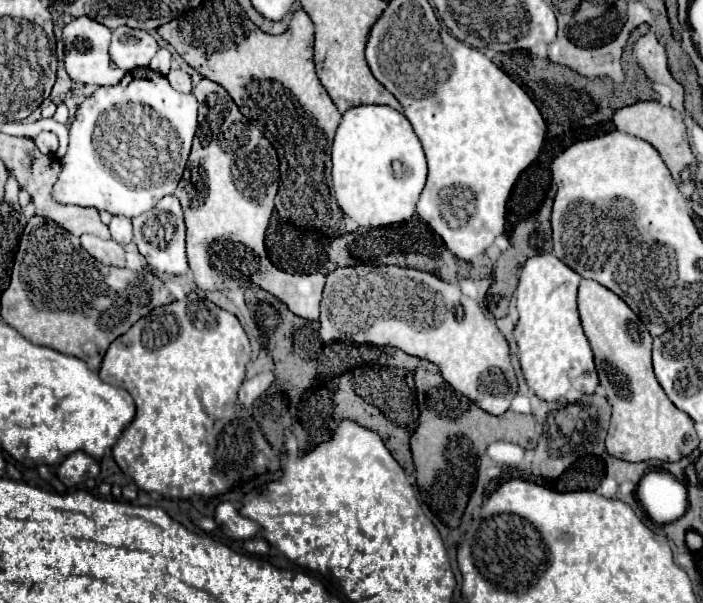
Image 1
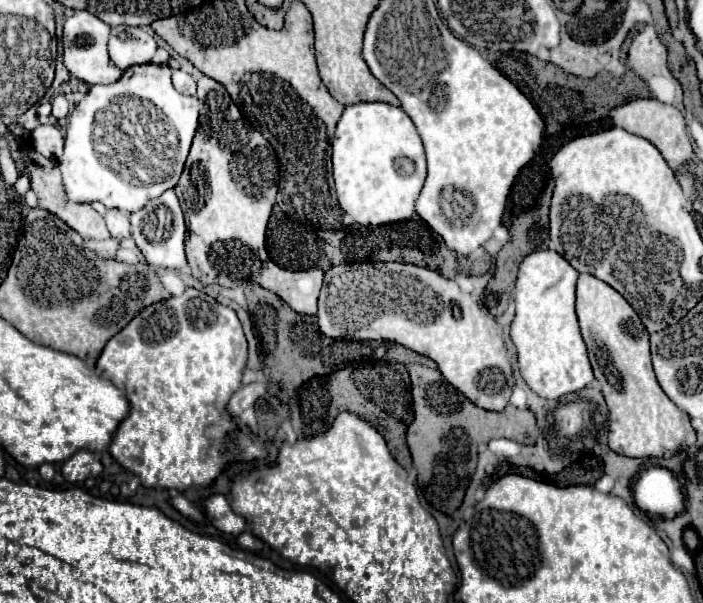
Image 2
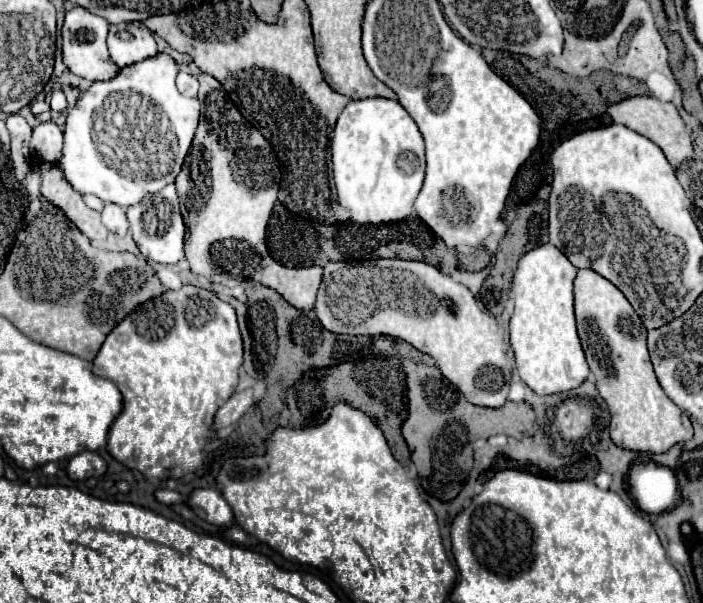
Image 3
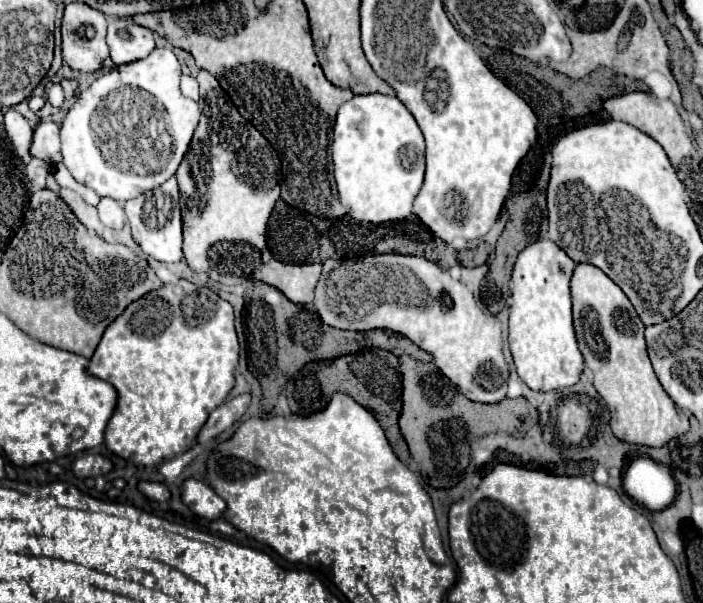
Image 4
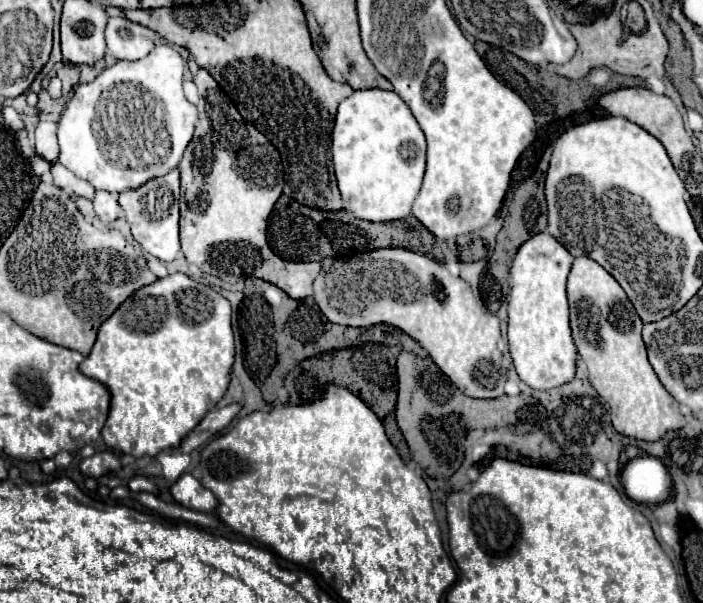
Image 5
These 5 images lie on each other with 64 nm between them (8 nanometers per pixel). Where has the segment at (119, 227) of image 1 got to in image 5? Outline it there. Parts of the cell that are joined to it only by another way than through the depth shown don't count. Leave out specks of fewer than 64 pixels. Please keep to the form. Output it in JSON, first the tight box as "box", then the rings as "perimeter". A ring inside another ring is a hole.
{"box":[94,190,122,222],"perimeter":[[[96,190],[94,192],[94,212],[98,214],[100,220],[104,222],[112,222],[118,216],[122,216],[122,208],[118,204],[118,196],[114,192],[106,192],[106,190]]]}

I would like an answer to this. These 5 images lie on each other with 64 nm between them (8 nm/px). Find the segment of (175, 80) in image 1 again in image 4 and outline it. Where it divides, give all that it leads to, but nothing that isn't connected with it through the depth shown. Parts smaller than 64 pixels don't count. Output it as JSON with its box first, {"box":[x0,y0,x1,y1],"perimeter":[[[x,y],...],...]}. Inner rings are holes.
{"box":[181,75,200,101],"perimeter":[[[182,75],[181,91],[186,97],[191,98],[194,101],[199,101],[200,99],[199,89],[196,84],[196,80],[192,76]]]}

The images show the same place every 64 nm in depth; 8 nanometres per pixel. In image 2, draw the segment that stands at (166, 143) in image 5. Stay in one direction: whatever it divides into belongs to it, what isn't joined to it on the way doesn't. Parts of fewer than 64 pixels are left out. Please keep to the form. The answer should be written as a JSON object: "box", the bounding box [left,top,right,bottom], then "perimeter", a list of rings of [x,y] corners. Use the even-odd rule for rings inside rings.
{"box":[58,64,198,212],"perimeter":[[[136,64],[128,68],[118,82],[112,82],[108,86],[90,86],[86,96],[72,108],[68,116],[66,146],[64,154],[58,158],[68,200],[98,200],[106,208],[136,212],[148,200],[158,198],[168,188],[174,188],[182,174],[194,132],[198,128],[198,110],[198,98],[176,92],[172,86],[172,68],[162,64]]]}

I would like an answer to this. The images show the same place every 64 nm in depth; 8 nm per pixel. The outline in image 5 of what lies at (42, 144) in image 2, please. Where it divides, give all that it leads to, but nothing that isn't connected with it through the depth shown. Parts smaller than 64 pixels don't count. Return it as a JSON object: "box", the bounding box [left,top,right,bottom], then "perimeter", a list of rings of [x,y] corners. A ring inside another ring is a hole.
{"box":[36,120,58,160],"perimeter":[[[40,120],[36,126],[36,152],[46,160],[58,158],[58,142],[56,142],[56,124],[48,120]]]}

